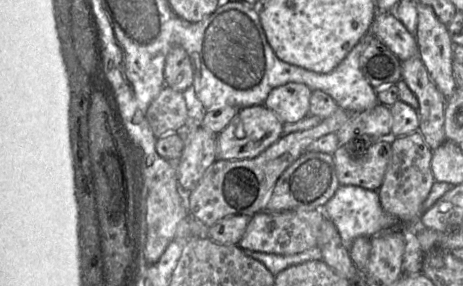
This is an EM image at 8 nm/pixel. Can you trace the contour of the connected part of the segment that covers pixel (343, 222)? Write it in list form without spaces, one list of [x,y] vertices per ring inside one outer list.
[[[340,185],[323,206],[323,212],[335,225],[348,252],[357,237],[371,238],[380,231],[405,231],[407,227],[398,218],[384,211],[377,191],[354,185]]]

